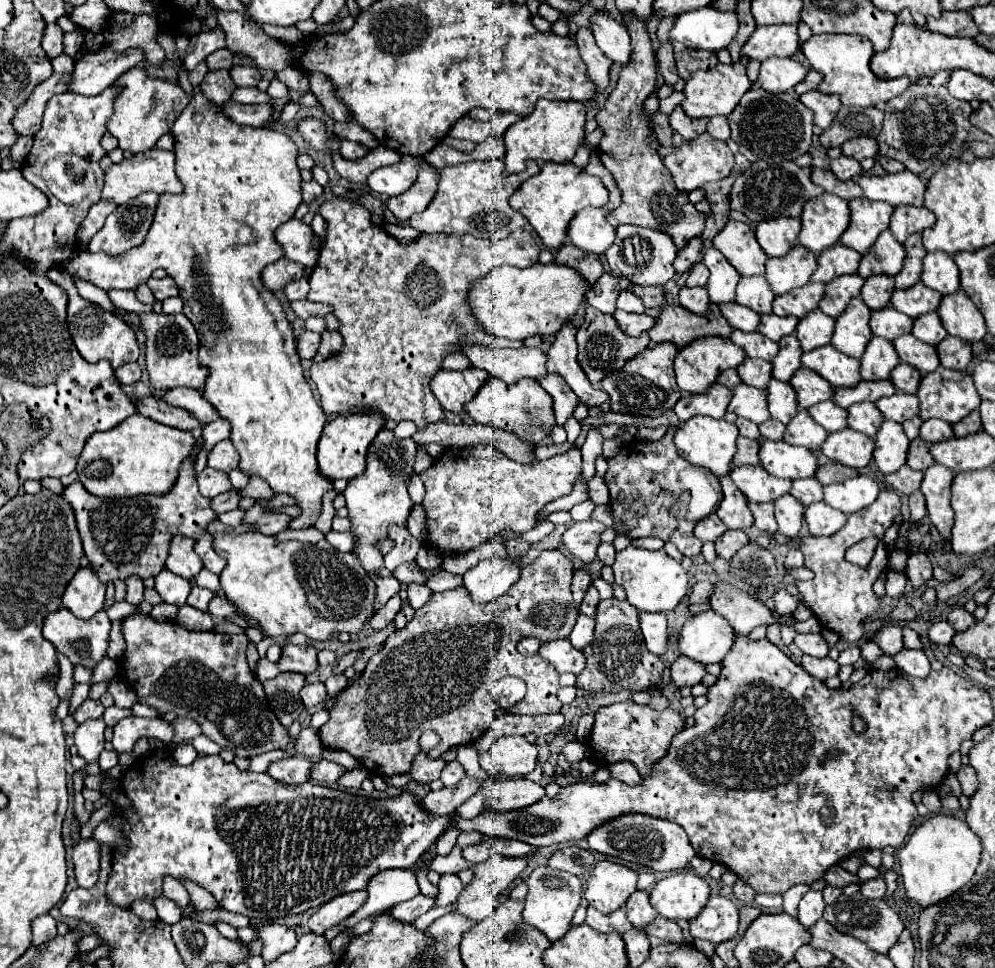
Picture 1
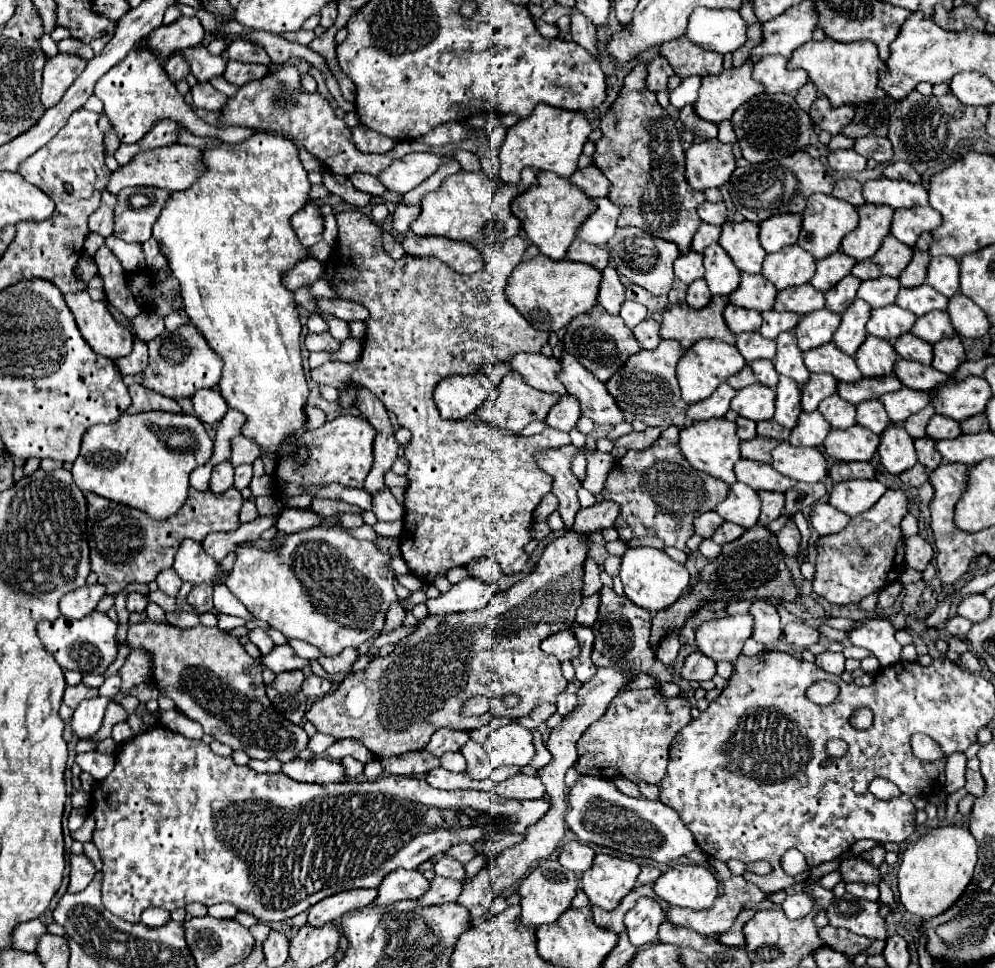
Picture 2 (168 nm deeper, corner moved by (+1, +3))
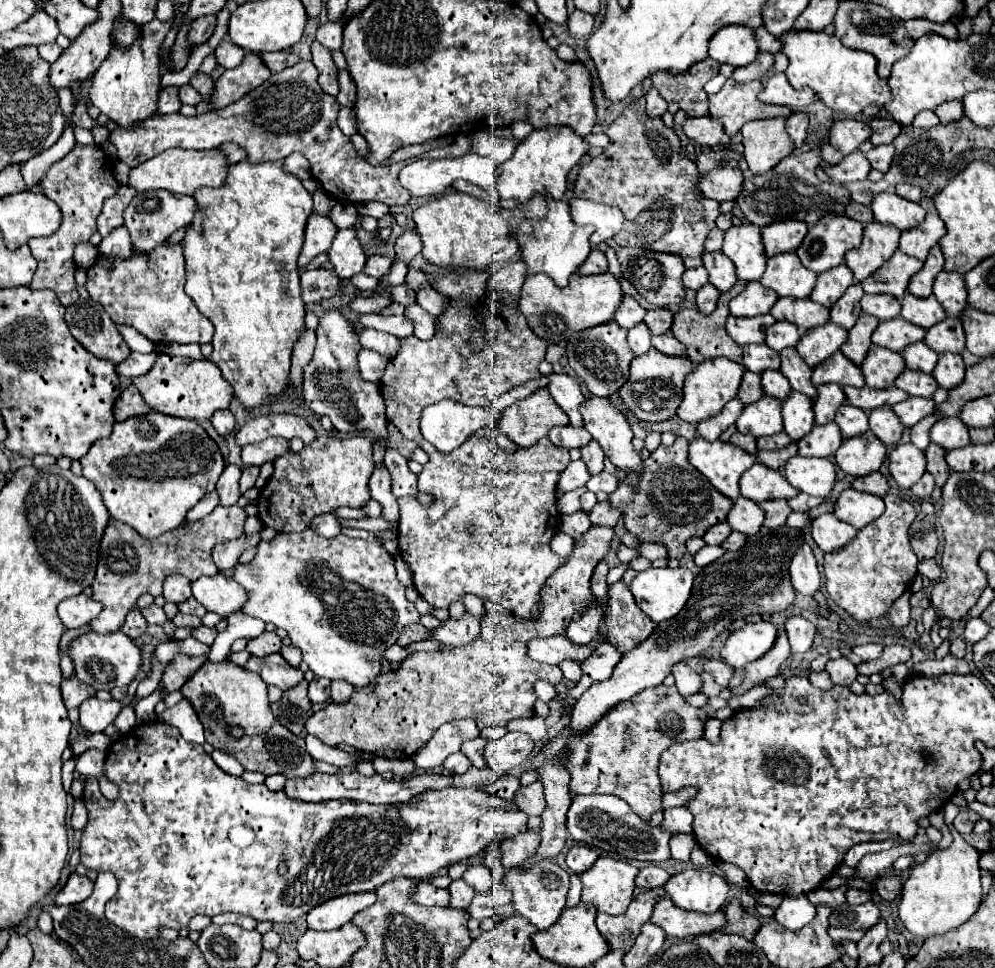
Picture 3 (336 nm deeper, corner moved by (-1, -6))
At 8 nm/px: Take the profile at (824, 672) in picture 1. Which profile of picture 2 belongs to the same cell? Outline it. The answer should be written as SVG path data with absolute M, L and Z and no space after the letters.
M822 653L822 655L816 655L816 665L820 669L824 669L826 673L832 673L832 675L842 675L844 673L844 661L846 657L842 653Z

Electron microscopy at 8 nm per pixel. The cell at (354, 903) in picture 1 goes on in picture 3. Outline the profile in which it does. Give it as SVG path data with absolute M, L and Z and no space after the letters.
M346 894L340 898L332 898L324 902L324 906L316 906L316 910L308 912L308 928L312 930L336 930L352 920L352 914L372 906L376 902L376 894Z

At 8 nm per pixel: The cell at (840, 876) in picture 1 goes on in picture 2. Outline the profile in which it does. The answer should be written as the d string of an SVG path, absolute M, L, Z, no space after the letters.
M848 857L840 861L840 871L844 881L864 881L864 883L874 883L878 885L882 875L880 869L876 869L874 865L870 865L868 861L860 859L860 857Z

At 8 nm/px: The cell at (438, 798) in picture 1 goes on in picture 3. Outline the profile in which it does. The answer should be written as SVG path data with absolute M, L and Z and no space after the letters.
M478 736L476 740L464 742L464 746L462 746L462 752L466 754L466 758L476 768L486 768L488 766L486 764L486 758L484 758L484 746L486 746L486 738L484 736Z

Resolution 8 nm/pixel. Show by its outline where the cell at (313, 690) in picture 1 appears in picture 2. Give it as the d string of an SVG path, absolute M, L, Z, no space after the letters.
M318 675L306 677L306 681L304 681L304 685L302 685L302 693L304 693L306 697L314 697L314 699L330 693L330 689L332 689L332 683L330 683L328 679L318 677Z

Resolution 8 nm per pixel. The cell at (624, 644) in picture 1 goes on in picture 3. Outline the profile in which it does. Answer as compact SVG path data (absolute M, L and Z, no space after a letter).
M616 582L608 588L606 616L602 634L620 654L634 650L652 634L656 624L636 606L632 592L624 582Z

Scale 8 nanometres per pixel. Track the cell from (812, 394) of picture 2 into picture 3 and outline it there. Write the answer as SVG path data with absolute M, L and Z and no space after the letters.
M822 384L816 390L818 396L814 398L814 420L816 424L826 424L834 420L838 406L844 404L844 392L838 384Z

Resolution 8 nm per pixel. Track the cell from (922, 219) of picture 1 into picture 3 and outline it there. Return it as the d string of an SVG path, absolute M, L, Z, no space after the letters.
M930 212L930 214L926 214L926 220L922 224L902 232L898 250L902 250L908 256L916 256L916 258L924 260L928 256L928 250L932 246L936 246L944 234L946 234L946 230L944 230L942 218L934 212Z

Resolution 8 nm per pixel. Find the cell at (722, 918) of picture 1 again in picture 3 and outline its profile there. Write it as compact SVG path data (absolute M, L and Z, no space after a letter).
M662 898L656 904L656 910L652 912L650 920L658 924L666 932L666 936L672 936L672 938L710 934L726 926L724 910L718 910L716 914L696 914L696 912L680 910L668 898Z

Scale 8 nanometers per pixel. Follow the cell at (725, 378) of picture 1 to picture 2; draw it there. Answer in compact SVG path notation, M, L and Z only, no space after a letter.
M746 365L742 371L738 371L736 375L732 375L732 377L728 379L728 383L730 383L734 389L742 389L742 387L748 387L748 385L756 383L756 377L754 377L750 365Z

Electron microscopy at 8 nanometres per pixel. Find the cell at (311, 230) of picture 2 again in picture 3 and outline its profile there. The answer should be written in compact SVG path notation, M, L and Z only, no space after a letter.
M312 214L308 218L306 224L306 232L304 232L304 248L300 252L300 268L306 268L312 258L316 258L320 252L330 250L332 238L338 232L338 228L332 224L332 220L328 216L320 216L320 214Z

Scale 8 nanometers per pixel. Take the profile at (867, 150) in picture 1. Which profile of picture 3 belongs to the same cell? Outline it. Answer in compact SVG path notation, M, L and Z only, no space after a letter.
M882 144L882 146L874 146L868 154L866 154L870 166L874 170L880 170L880 172L888 172L890 164L892 164L892 158L894 158L894 146L892 144Z

